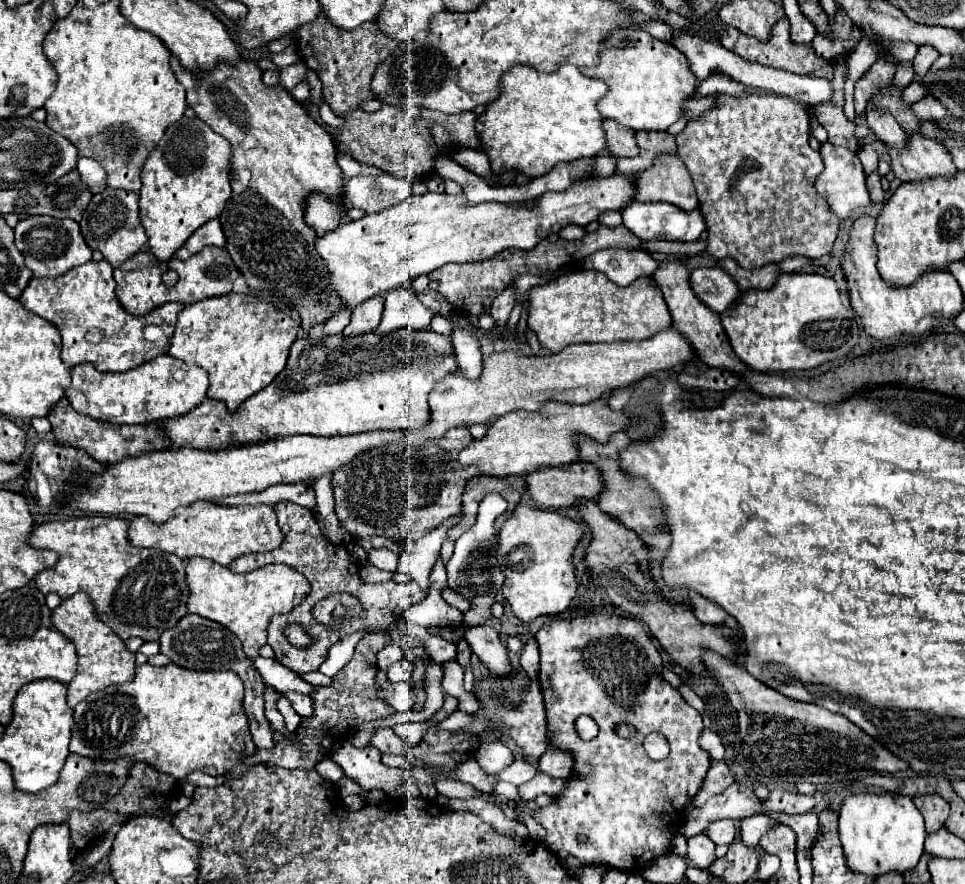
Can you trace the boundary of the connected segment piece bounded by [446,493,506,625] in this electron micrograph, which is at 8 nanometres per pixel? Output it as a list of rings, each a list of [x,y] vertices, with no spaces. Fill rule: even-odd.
[[[490,493],[480,501],[478,507],[478,517],[476,517],[476,525],[466,531],[460,539],[456,539],[456,547],[454,547],[454,555],[446,565],[448,571],[448,587],[456,593],[460,593],[462,597],[470,599],[472,609],[464,615],[464,623],[466,625],[480,625],[484,621],[488,621],[490,615],[490,605],[496,601],[496,593],[502,589],[502,581],[504,575],[494,559],[494,547],[496,547],[496,529],[494,529],[494,519],[498,515],[502,515],[506,511],[506,501],[496,495]]]

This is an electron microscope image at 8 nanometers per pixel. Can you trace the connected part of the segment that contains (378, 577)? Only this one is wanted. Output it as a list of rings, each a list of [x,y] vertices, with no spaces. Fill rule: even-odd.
[[[364,563],[364,565],[360,567],[358,575],[360,575],[360,579],[362,579],[364,583],[382,583],[382,581],[390,581],[390,579],[392,579],[392,573],[382,571],[382,569],[376,569],[376,567],[370,565],[370,563]]]

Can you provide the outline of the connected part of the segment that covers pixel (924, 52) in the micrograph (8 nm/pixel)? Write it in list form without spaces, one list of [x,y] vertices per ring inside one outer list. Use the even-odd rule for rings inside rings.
[[[920,45],[918,55],[914,57],[914,71],[916,71],[916,75],[924,77],[926,71],[928,71],[928,67],[930,67],[936,59],[938,59],[938,51],[936,51],[934,47],[930,47],[930,45]]]

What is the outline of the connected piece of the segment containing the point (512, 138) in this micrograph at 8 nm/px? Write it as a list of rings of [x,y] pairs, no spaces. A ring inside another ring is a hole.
[[[564,63],[558,67],[558,71],[552,73],[542,73],[528,65],[518,65],[502,77],[502,87],[504,89],[500,99],[486,105],[476,119],[476,131],[480,141],[484,141],[484,151],[494,173],[516,169],[532,179],[546,175],[558,163],[596,157],[606,147],[606,133],[602,131],[604,117],[598,111],[598,101],[608,93],[608,85],[604,81],[582,75],[580,69],[572,63]]]

